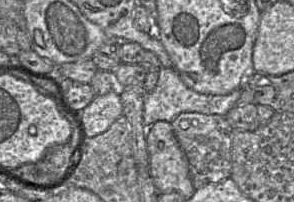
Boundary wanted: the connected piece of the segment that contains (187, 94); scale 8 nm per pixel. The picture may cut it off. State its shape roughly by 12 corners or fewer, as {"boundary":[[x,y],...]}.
{"boundary":[[174,67],[161,68],[145,93],[143,124],[172,122],[183,112],[226,116],[241,89],[196,92]]}

